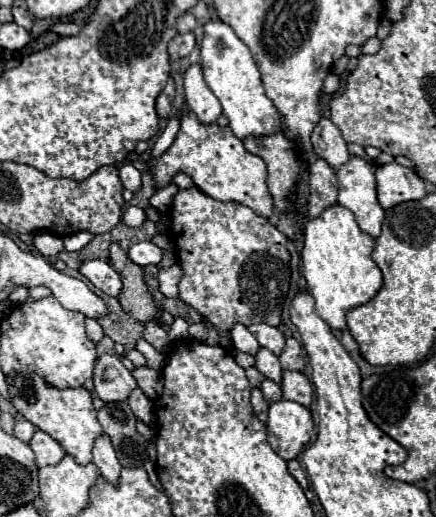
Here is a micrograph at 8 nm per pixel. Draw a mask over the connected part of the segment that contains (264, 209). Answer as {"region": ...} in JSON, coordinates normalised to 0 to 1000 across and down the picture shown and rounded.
{"region":[[[443,219],[420,222],[397,280],[369,304],[342,311],[342,327],[360,350],[360,362],[388,358],[401,335],[420,331],[470,377],[498,389],[548,389],[599,420],[626,416],[626,385],[612,366],[612,323],[599,304],[567,296],[557,273],[544,269],[525,246],[507,250],[498,238],[466,242]]]}

